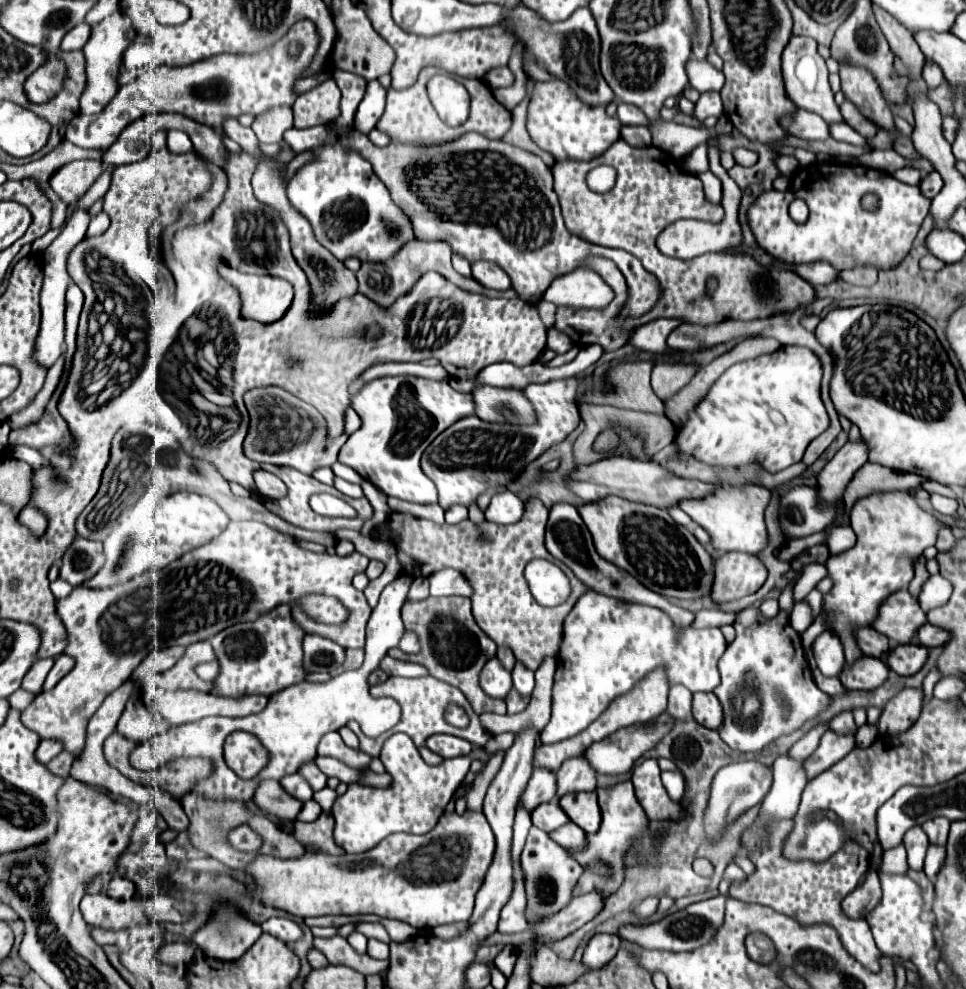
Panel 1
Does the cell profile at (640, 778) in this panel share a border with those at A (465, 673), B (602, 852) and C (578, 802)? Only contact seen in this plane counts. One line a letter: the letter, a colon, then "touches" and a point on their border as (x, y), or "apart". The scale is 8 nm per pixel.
A: apart
B: touches (638, 801)
C: apart

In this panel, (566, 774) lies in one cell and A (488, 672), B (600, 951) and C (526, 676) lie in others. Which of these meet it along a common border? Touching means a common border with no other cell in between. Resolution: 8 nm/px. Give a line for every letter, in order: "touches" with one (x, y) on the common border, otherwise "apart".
A: apart
B: apart
C: apart

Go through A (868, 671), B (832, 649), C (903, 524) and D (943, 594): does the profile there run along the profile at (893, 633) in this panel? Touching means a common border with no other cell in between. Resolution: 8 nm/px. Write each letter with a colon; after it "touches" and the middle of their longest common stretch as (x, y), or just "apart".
A: apart
B: apart
C: touches (886, 600)
D: touches (920, 605)

